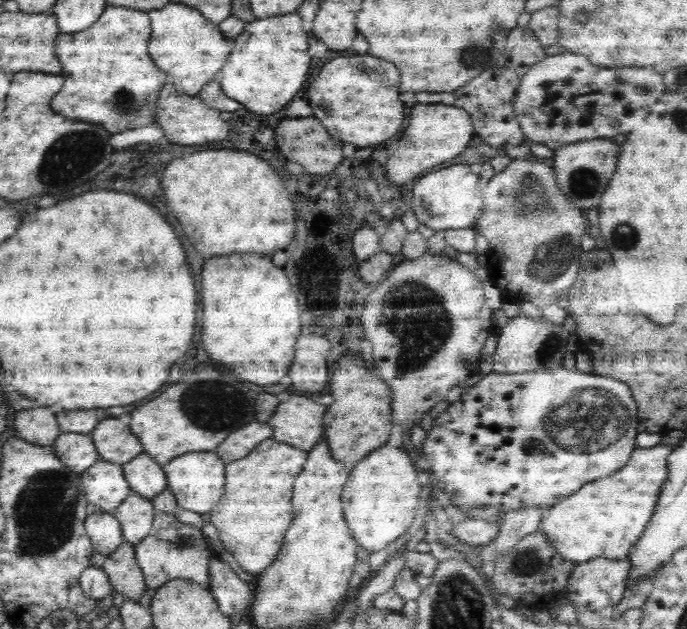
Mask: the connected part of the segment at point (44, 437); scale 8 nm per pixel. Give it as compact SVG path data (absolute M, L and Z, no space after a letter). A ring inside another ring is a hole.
M32 408L18 412L14 426L20 438L41 447L51 447L60 436L56 414L50 408Z

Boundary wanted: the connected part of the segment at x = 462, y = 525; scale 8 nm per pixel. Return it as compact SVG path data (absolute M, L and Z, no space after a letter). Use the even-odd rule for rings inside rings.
M457 519L452 533L468 546L484 546L497 538L501 522L501 520L485 522L484 520Z

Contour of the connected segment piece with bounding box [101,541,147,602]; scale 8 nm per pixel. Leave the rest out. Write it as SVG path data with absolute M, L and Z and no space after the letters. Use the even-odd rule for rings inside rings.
M125 541L101 567L112 583L113 593L123 594L126 599L136 602L144 596L146 579L136 561L134 545Z

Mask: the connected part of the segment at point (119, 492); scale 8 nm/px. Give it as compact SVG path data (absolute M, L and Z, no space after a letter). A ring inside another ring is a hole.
M102 458L80 476L88 503L103 512L116 511L132 492L122 466Z

